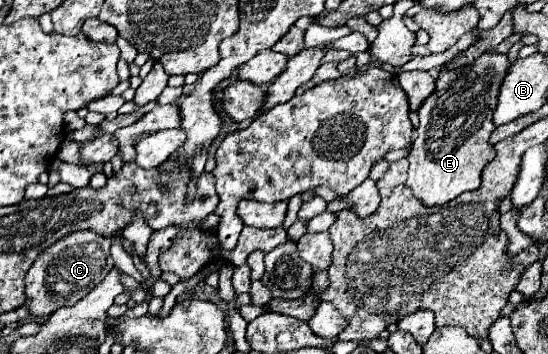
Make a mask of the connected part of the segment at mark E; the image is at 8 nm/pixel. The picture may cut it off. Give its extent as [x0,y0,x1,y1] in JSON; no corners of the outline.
[406,52,508,206]

